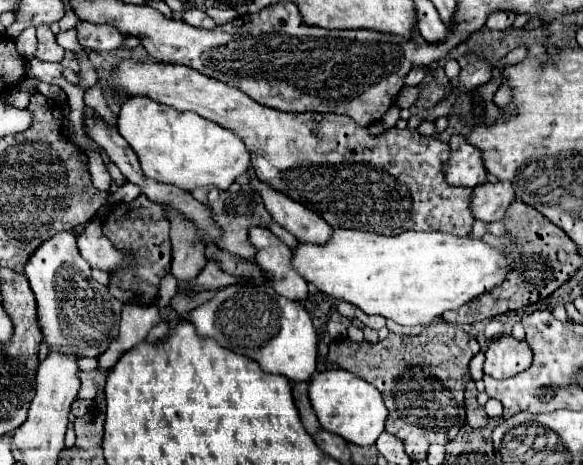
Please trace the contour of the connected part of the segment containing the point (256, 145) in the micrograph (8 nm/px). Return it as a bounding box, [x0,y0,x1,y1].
[109,60,475,236]

